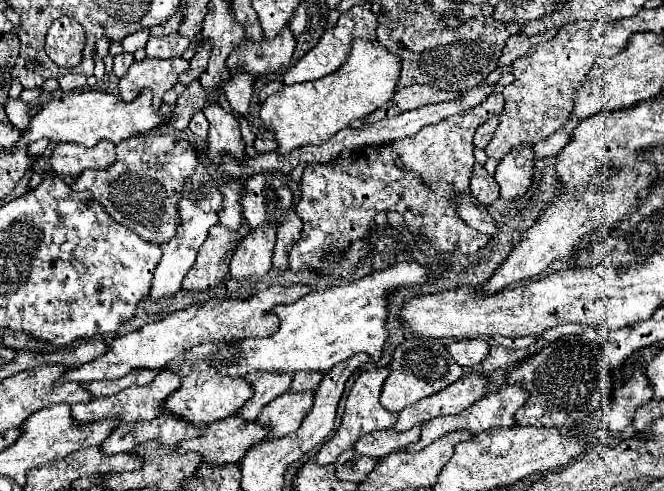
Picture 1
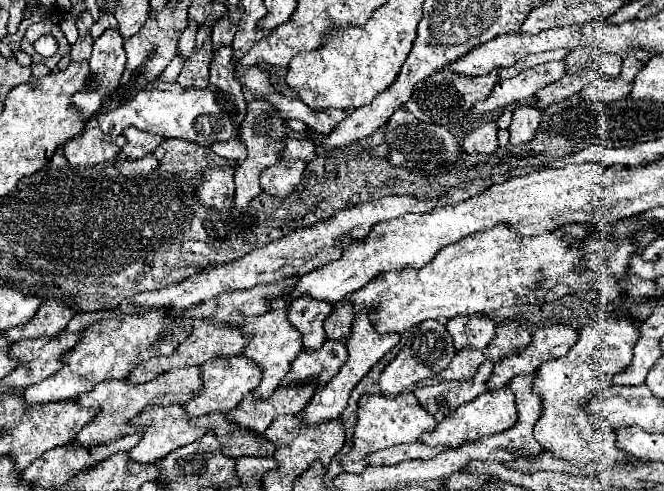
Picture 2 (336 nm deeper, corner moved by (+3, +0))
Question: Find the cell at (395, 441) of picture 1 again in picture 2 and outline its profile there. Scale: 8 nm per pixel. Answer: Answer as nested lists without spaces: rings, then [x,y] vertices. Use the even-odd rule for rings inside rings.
[[[485,362],[481,364],[481,368],[477,370],[473,380],[465,380],[465,382],[441,382],[437,386],[425,386],[425,388],[417,388],[415,396],[419,400],[419,404],[433,416],[439,408],[445,410],[445,414],[453,412],[457,406],[475,400],[479,394],[485,392],[485,382],[491,376],[493,364]]]

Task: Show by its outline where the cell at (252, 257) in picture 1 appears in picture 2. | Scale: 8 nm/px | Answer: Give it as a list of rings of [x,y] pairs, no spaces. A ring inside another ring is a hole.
[[[277,160],[261,174],[261,190],[275,200],[287,198],[299,184],[305,166],[305,160]]]

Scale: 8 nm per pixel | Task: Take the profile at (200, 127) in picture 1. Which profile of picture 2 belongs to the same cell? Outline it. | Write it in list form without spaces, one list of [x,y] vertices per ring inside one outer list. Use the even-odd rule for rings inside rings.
[[[227,140],[227,142],[217,142],[211,146],[211,150],[227,160],[245,160],[247,150],[241,140]]]

